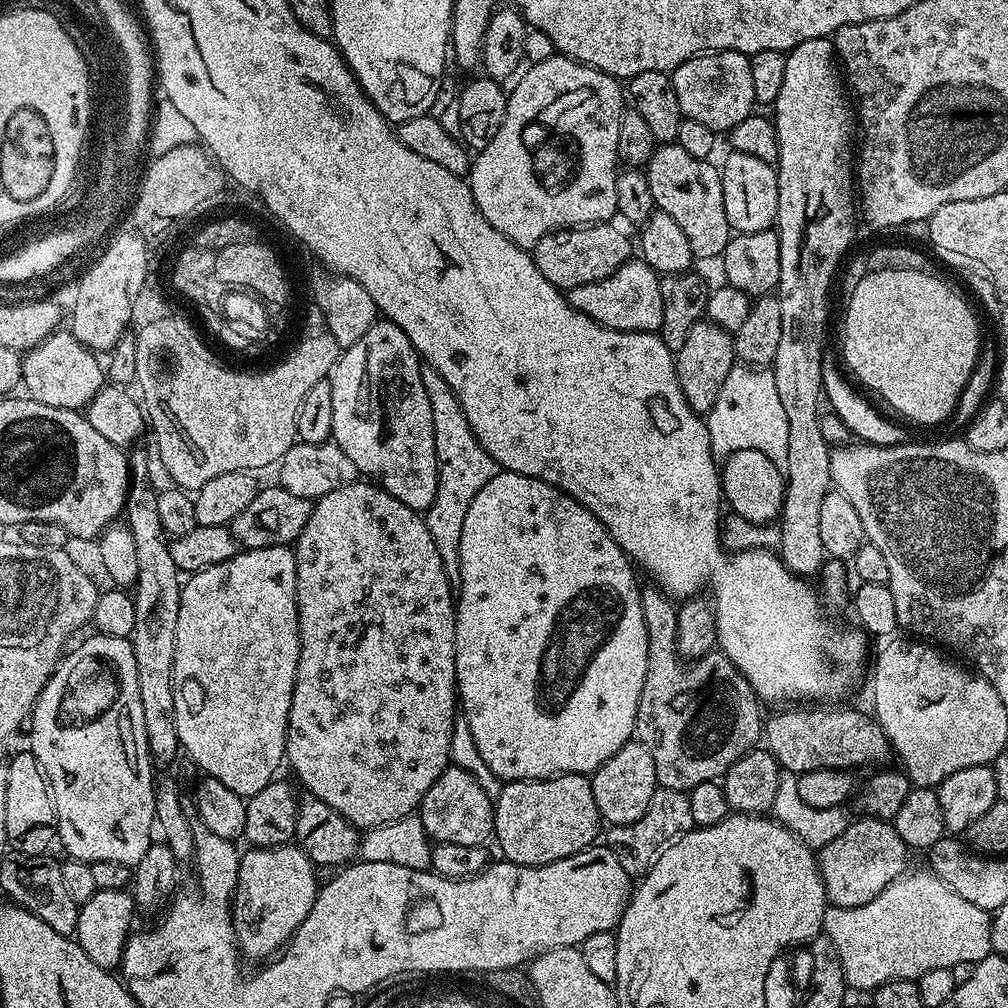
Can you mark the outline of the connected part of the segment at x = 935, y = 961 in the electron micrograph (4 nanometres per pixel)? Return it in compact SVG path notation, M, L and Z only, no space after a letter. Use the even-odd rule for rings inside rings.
M931 870L912 873L905 871L894 882L890 882L870 902L853 908L830 906L824 911L823 935L834 946L836 957L844 971L844 982L849 989L861 988L864 994L891 980L919 980L926 970L952 969L958 962L977 962L993 955L992 916L984 909L966 902L962 894L955 892L946 882L936 877Z

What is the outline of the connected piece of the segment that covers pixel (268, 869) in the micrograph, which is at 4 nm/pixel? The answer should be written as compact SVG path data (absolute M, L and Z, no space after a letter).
M295 843L273 848L249 847L240 858L236 890L232 894L232 925L236 947L252 960L267 961L275 957L306 922L306 914L316 901L317 865Z

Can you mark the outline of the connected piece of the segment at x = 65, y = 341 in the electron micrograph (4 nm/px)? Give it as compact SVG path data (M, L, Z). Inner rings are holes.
M57 330L41 344L23 353L24 365L20 375L23 391L28 391L25 393L31 399L43 402L46 406L81 411L106 383L105 365L101 361L99 364L96 358L97 353L72 336L71 331Z

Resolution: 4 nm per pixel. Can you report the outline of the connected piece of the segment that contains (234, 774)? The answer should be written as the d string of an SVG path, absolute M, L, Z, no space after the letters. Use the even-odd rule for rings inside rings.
M289 545L266 546L265 548L245 548L237 551L235 556L226 562L218 562L218 566L204 568L200 572L191 573L183 581L180 589L180 605L178 606L178 634L174 646L174 710L181 749L204 771L205 777L222 782L222 786L230 786L234 794L242 797L253 796L262 790L271 780L277 779L276 772L285 763L284 747L288 733L288 715L290 702L294 698L294 686L298 674L298 658L300 657L300 627L298 626L298 606L296 605L296 553ZM188 680L193 680L200 687L200 705L196 712L188 712Z

